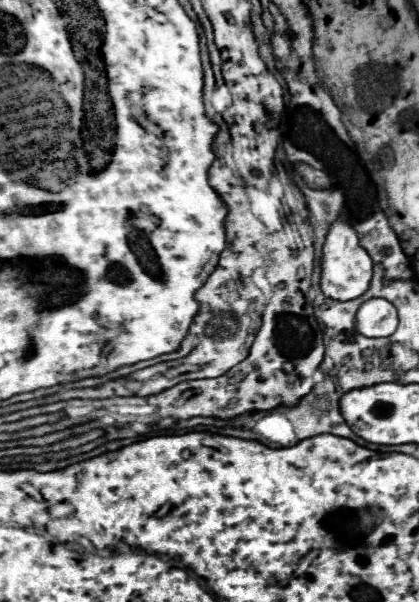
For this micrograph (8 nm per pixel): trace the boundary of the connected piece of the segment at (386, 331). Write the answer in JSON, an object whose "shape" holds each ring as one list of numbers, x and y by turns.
{"shape":[[372,298,360,305,356,313,356,329,366,337,388,337,398,327,398,315,390,301]]}

